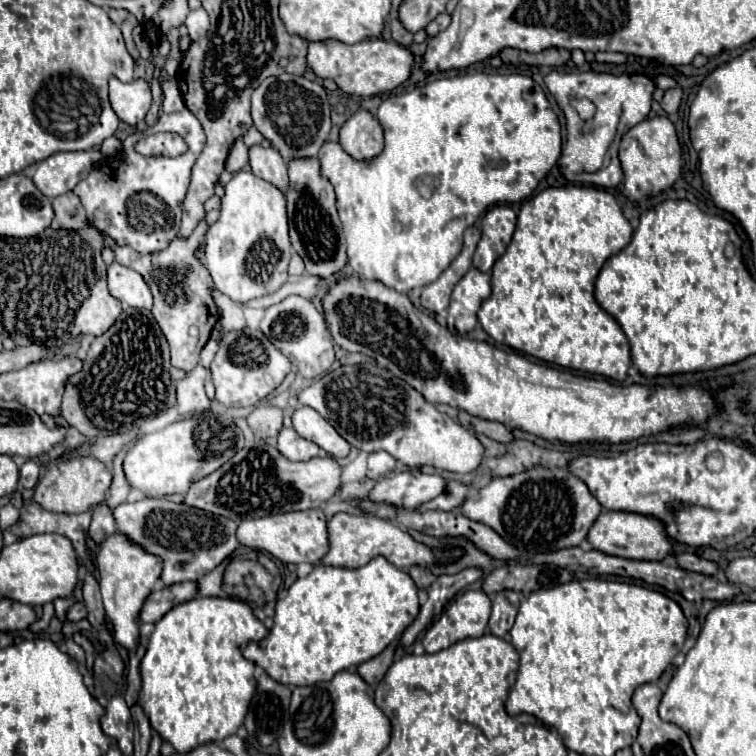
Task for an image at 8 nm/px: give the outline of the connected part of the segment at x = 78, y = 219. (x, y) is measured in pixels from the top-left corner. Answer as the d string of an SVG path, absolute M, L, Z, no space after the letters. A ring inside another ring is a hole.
M69 192L69 194L61 194L53 198L53 208L55 208L55 218L53 218L51 228L79 230L81 226L87 226L85 208L77 194Z

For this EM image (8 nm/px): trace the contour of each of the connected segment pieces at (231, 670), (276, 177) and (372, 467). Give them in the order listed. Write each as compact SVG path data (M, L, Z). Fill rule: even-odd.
M191 598L173 606L149 636L147 652L141 660L141 706L159 732L159 736L173 744L177 752L193 750L193 746L205 742L221 742L223 738L237 732L247 714L251 696L256 691L254 678L255 664L245 660L241 650L253 638L265 638L269 632L261 620L257 620L247 602L237 602L233 598Z
M261 146L249 148L249 164L255 176L261 176L263 180L279 188L283 194L289 192L287 164L273 148L261 148Z
M379 450L379 452L371 452L371 454L367 456L367 464L369 464L367 476L379 480L379 478L391 474L391 472L395 470L395 464L397 464L397 462L395 462L395 458L393 458L391 454Z

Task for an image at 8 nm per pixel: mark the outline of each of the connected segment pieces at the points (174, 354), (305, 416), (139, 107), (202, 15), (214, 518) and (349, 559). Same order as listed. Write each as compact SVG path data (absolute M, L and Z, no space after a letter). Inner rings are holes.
M201 220L191 236L183 238L177 234L177 238L159 252L153 254L139 254L129 246L117 246L115 248L115 260L121 266L133 268L143 276L147 286L153 294L153 316L157 324L161 326L169 350L171 350L171 366L181 368L185 372L193 370L199 364L199 352L207 344L221 310L213 300L213 280L205 268L205 264L195 256L197 248L203 244L203 236L207 232L207 220Z
M299 406L293 414L293 428L305 440L315 442L333 458L345 458L351 452L349 442L337 434L337 430L313 408Z
M109 78L109 100L119 120L129 126L137 126L145 120L151 106L149 82L143 78L135 78L131 82Z
M197 8L197 10L191 10L187 14L187 20L185 20L185 26L189 30L189 36L191 40L199 40L207 34L209 30L209 16L203 8Z
M143 498L135 504L121 504L115 508L115 522L121 534L127 534L133 542L163 560L161 582L165 586L199 580L239 548L237 524L233 520L193 506L173 504L165 498Z
M335 514L329 520L327 526L329 526L331 548L329 548L327 556L323 558L323 562L331 564L331 566L359 568L359 566L365 566L375 556L385 556L397 568L411 568L411 566L431 568L431 566L453 564L453 562L457 562L459 558L465 556L465 550L459 548L459 546L433 548L433 546L421 544L421 542L413 540L409 532L405 532L399 526L395 526L395 524L391 524L391 522L383 520L383 518L377 518L377 516L367 516L367 514Z

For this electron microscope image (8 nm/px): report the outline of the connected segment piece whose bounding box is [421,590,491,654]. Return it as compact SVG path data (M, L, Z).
M465 590L457 596L443 614L425 630L425 652L433 654L449 648L457 640L477 638L485 632L491 614L491 600L481 590Z

